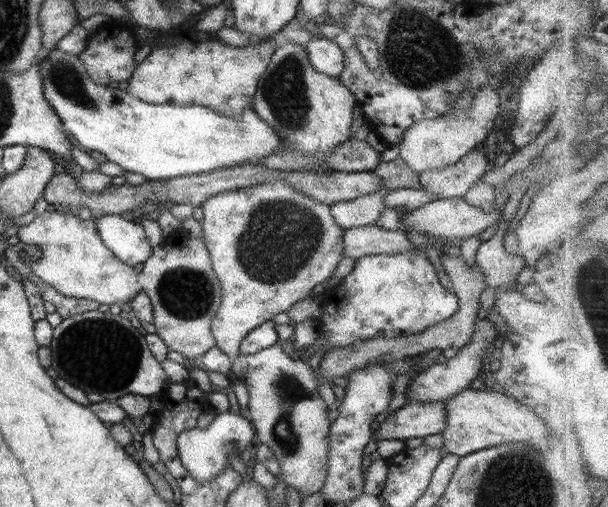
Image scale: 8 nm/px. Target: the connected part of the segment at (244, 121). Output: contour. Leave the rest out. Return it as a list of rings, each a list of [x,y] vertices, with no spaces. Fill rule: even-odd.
[[[57,47],[43,52],[45,59],[41,61],[41,78],[45,99],[64,128],[73,136],[72,139],[85,149],[98,151],[107,157],[107,161],[117,163],[126,171],[139,173],[147,180],[166,180],[241,164],[257,165],[261,157],[282,147],[273,128],[269,128],[252,107],[246,107],[243,115],[234,119],[219,115],[214,109],[204,105],[147,103],[127,90],[96,84],[90,79],[78,55],[63,53]]]

